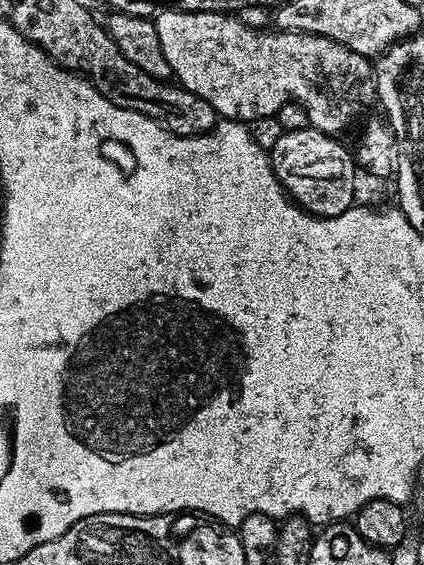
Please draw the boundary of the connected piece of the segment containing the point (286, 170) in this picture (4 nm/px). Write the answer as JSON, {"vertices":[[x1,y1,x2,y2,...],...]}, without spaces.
{"vertices":[[308,125,305,129,296,131,283,131,280,139,272,147,269,147,271,157,271,167,275,170,275,176,279,179,279,184,283,190,311,215,319,215,323,219,337,217,345,213,356,202,355,199,355,171,357,163,353,158,352,152,346,151,338,142,334,135,327,135,323,131,317,131]]}

